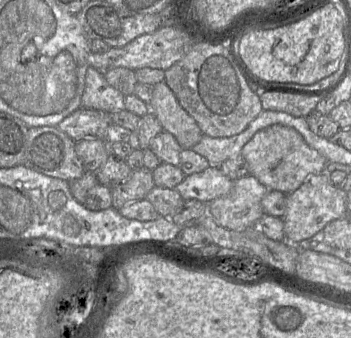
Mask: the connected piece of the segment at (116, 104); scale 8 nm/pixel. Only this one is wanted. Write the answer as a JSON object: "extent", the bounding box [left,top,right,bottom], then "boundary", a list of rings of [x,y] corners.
{"extent":[81,67,124,113],"boundary":[[[88,67],[81,97],[82,107],[113,113],[124,109],[124,98],[119,90],[106,81],[104,71]]]}

